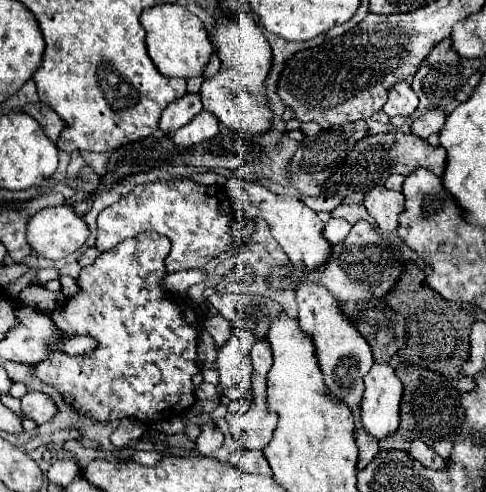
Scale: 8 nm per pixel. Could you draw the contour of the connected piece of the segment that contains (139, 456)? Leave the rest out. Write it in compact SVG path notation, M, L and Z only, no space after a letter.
M156 450L136 452L136 454L132 456L132 460L134 460L134 462L138 462L138 464L142 464L142 466L154 466L160 458L162 458L162 454L160 454L160 452L156 452Z

